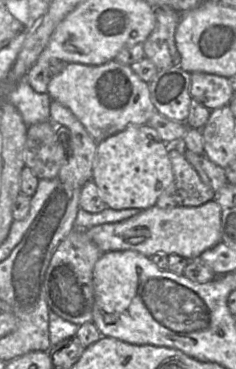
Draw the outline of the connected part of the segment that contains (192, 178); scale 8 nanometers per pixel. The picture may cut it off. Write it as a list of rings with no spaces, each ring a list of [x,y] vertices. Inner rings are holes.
[[[181,146],[170,147],[170,160],[174,180],[158,198],[156,205],[159,208],[194,207],[215,200],[216,193],[201,180],[185,158]]]

